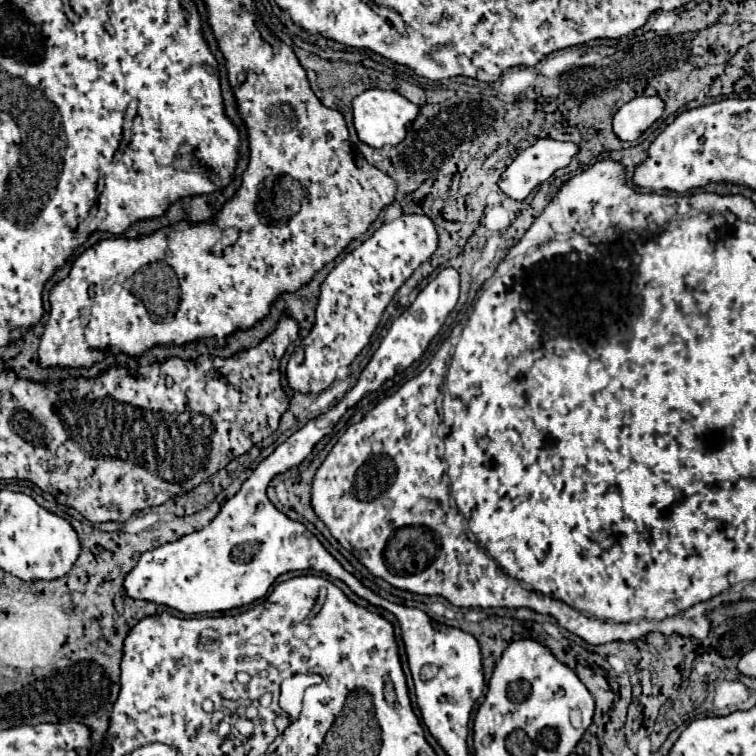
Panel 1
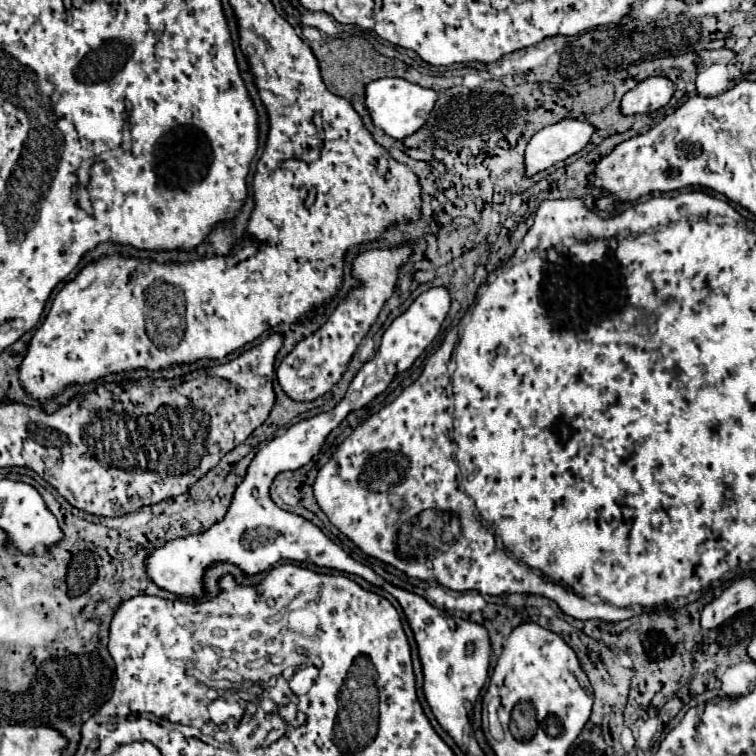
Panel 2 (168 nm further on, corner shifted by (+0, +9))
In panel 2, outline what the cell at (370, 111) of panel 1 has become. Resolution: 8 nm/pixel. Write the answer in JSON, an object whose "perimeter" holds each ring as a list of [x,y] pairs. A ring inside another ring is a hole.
{"perimeter":[[[381,78],[367,84],[365,88],[365,106],[371,114],[373,124],[383,128],[385,134],[395,140],[415,134],[427,122],[429,112],[433,110],[435,102],[437,102],[435,90],[407,82],[405,78]]]}

